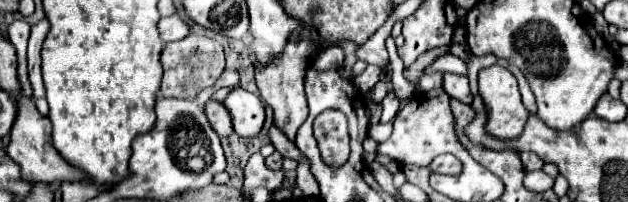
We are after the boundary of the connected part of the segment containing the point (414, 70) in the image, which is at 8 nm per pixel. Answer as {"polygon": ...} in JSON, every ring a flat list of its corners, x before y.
{"polygon":[[433,49,433,51,427,51,427,53,423,53,413,65,409,65,409,67,405,67,405,71,403,71,403,75,409,79,409,81,415,81,417,83,417,79,419,79,419,75,421,75,421,71,437,57,437,55,441,55,445,49]]}

